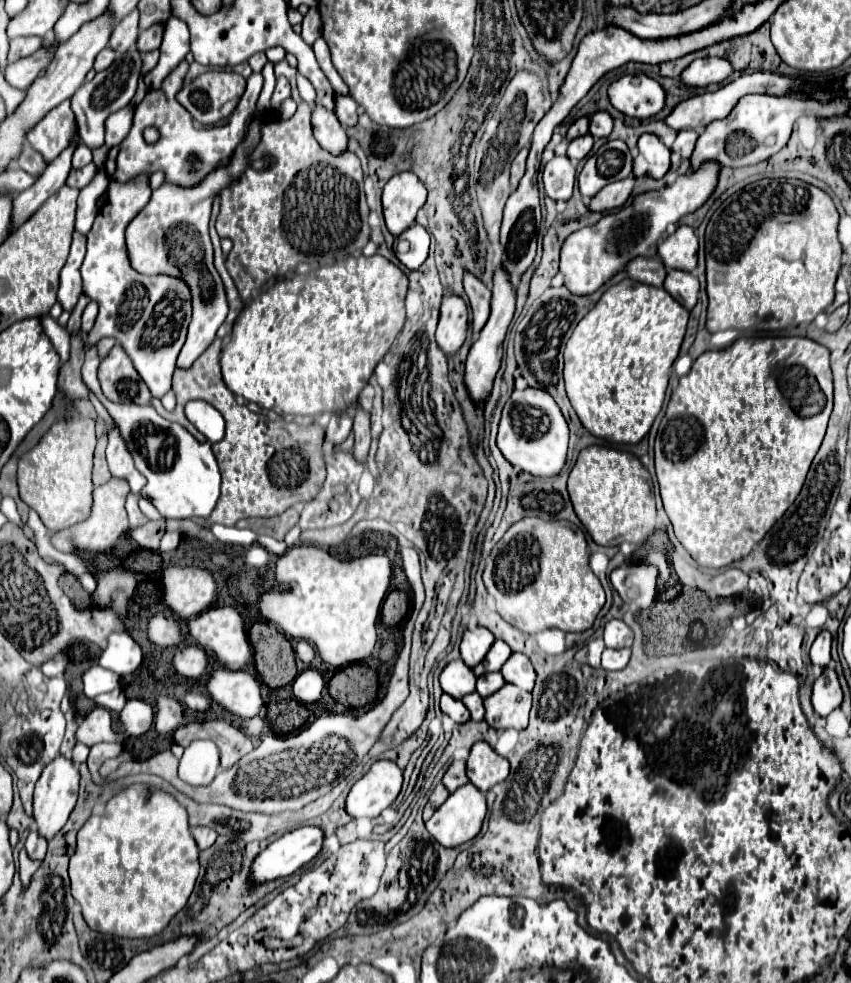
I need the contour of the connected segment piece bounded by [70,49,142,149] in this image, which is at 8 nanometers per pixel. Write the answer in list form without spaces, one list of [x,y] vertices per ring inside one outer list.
[[[130,49],[130,51],[122,53],[122,55],[116,55],[114,63],[106,71],[96,73],[92,81],[82,83],[80,89],[72,95],[70,105],[72,105],[72,111],[76,115],[80,139],[90,149],[98,149],[98,147],[104,145],[104,123],[106,123],[106,119],[112,113],[116,113],[118,109],[126,107],[130,103],[130,99],[134,97],[140,67],[142,67],[142,55],[136,49]]]

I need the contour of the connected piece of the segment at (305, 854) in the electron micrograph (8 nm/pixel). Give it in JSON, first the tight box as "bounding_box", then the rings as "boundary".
{"bounding_box":[252,825,324,883],"boundary":[[[306,825],[284,833],[270,843],[252,863],[252,881],[264,883],[278,877],[292,875],[298,867],[314,859],[324,843],[324,831],[316,825]]]}

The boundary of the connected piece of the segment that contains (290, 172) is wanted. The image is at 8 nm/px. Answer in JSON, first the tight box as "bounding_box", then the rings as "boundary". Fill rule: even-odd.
{"bounding_box":[216,103,370,303],"boundary":[[[300,103],[298,111],[288,121],[276,121],[272,115],[264,117],[262,141],[254,149],[252,161],[264,157],[274,159],[268,169],[246,169],[242,179],[234,181],[226,191],[220,193],[220,215],[216,221],[218,235],[234,243],[226,259],[226,269],[234,279],[234,285],[244,303],[250,301],[252,291],[260,289],[270,277],[278,277],[284,267],[286,271],[292,271],[300,261],[310,265],[332,265],[360,253],[370,239],[370,209],[362,187],[360,159],[350,151],[344,151],[342,155],[332,155],[330,151],[320,147],[320,143],[312,135],[308,103]]]}

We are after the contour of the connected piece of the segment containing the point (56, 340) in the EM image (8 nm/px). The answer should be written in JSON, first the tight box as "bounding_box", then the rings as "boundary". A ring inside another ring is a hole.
{"bounding_box":[40,315,70,362],"boundary":[[[50,315],[41,317],[40,321],[44,327],[44,332],[50,337],[56,352],[60,355],[61,362],[67,362],[70,357],[70,333]]]}

